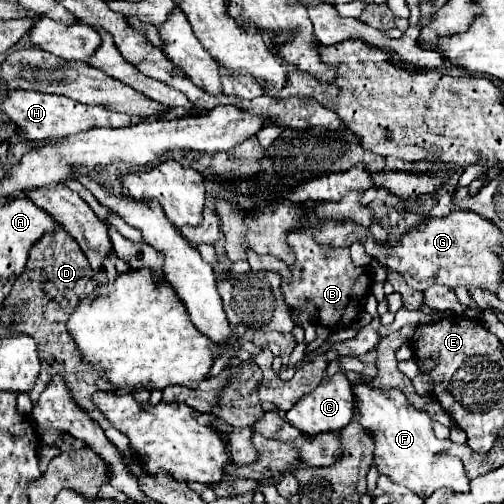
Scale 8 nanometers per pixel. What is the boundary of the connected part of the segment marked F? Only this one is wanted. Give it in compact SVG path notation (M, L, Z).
M366 383L354 387L356 399L360 399L360 423L372 431L376 441L374 463L380 473L388 475L394 483L408 487L422 499L434 493L434 489L450 489L464 493L470 487L470 479L458 457L448 455L450 439L436 439L432 431L432 419L408 405L402 391L380 391Z

